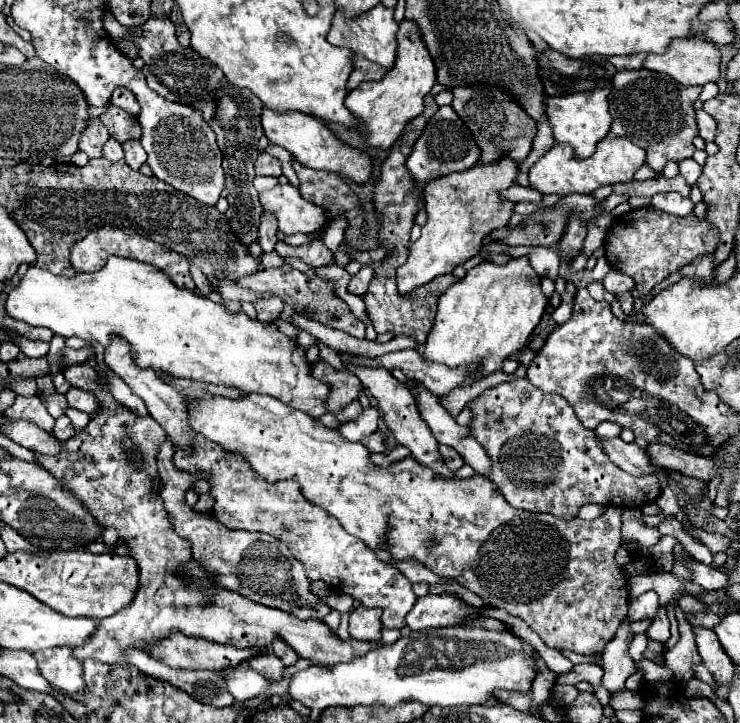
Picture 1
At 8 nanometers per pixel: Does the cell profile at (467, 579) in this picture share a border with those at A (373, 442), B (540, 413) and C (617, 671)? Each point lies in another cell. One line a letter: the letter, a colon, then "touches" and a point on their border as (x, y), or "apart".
A: touches (366, 446)
B: touches (525, 509)
C: touches (614, 634)

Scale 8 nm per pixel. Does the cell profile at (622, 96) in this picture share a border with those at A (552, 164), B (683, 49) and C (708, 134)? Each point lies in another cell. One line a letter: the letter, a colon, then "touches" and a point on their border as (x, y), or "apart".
A: touches (633, 142)
B: touches (672, 77)
C: touches (696, 123)

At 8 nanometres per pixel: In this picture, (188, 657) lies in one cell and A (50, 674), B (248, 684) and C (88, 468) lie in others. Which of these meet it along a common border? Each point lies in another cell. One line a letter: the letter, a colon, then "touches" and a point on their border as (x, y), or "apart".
A: apart
B: touches (234, 666)
C: touches (206, 639)

